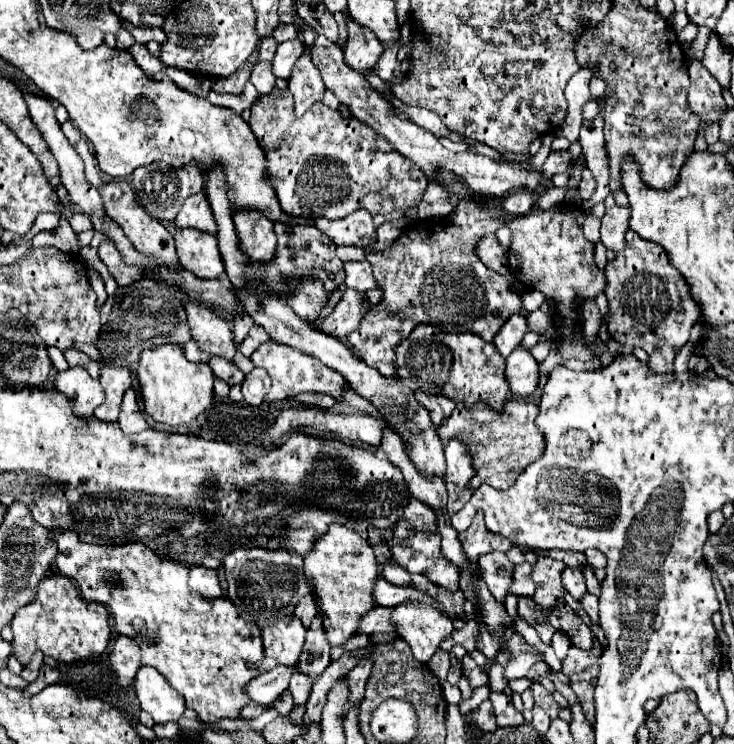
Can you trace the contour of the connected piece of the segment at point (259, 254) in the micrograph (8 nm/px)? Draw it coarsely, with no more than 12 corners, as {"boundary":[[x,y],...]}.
{"boundary":[[257,210],[233,216],[241,250],[253,260],[275,254],[273,222]]}

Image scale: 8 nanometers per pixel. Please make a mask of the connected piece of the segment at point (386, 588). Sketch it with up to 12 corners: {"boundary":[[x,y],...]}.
{"boundary":[[383,578],[375,584],[379,606],[399,606],[407,600],[431,604],[445,614],[443,604],[415,588],[393,586]]}

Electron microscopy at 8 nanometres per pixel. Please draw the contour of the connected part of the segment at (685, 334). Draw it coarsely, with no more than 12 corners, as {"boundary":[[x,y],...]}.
{"boundary":[[627,232],[609,334],[673,364],[701,314],[667,252]]}

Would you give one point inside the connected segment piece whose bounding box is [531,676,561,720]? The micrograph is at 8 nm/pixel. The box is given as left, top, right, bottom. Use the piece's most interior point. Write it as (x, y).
(545, 699)

